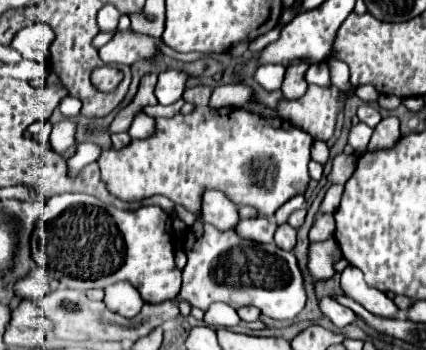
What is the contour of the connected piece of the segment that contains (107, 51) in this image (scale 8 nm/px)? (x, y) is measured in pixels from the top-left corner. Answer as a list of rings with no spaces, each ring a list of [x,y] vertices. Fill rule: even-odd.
[[[134,31],[118,33],[110,43],[98,49],[106,65],[132,65],[138,59],[148,59],[158,51],[158,39]]]

